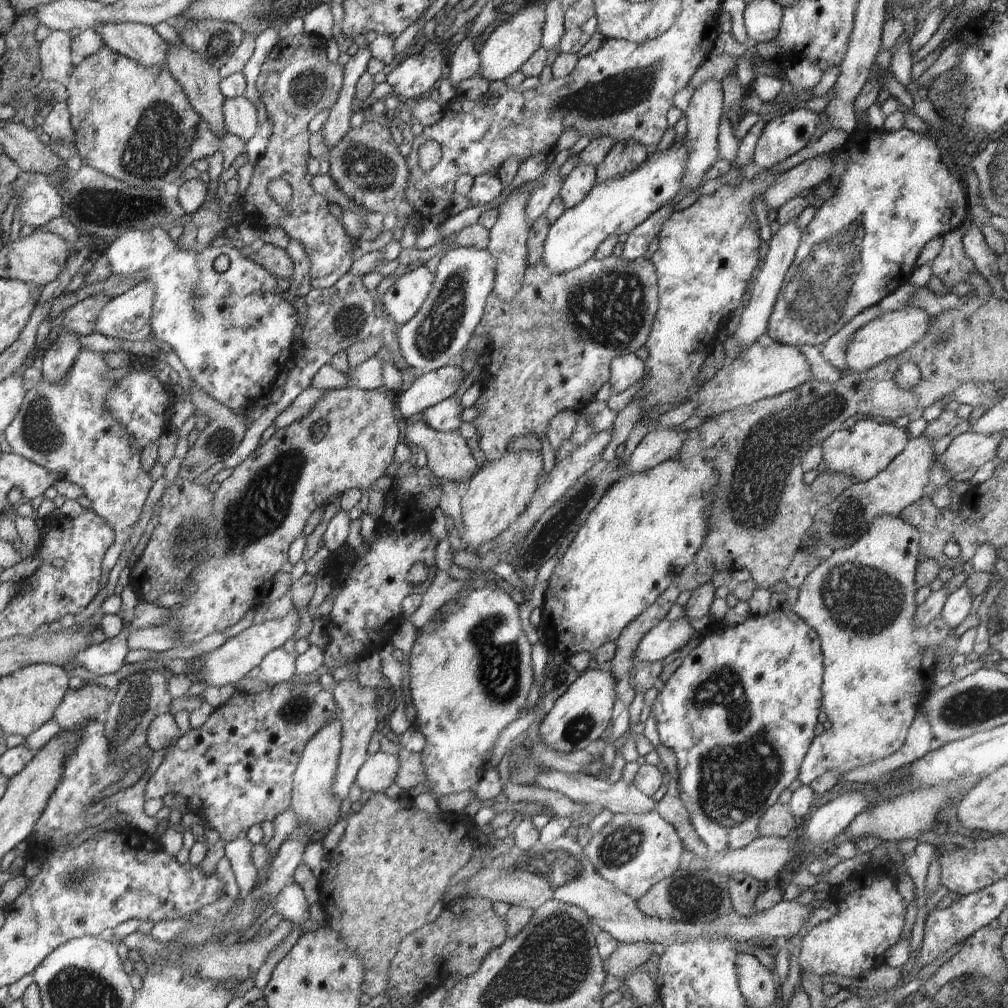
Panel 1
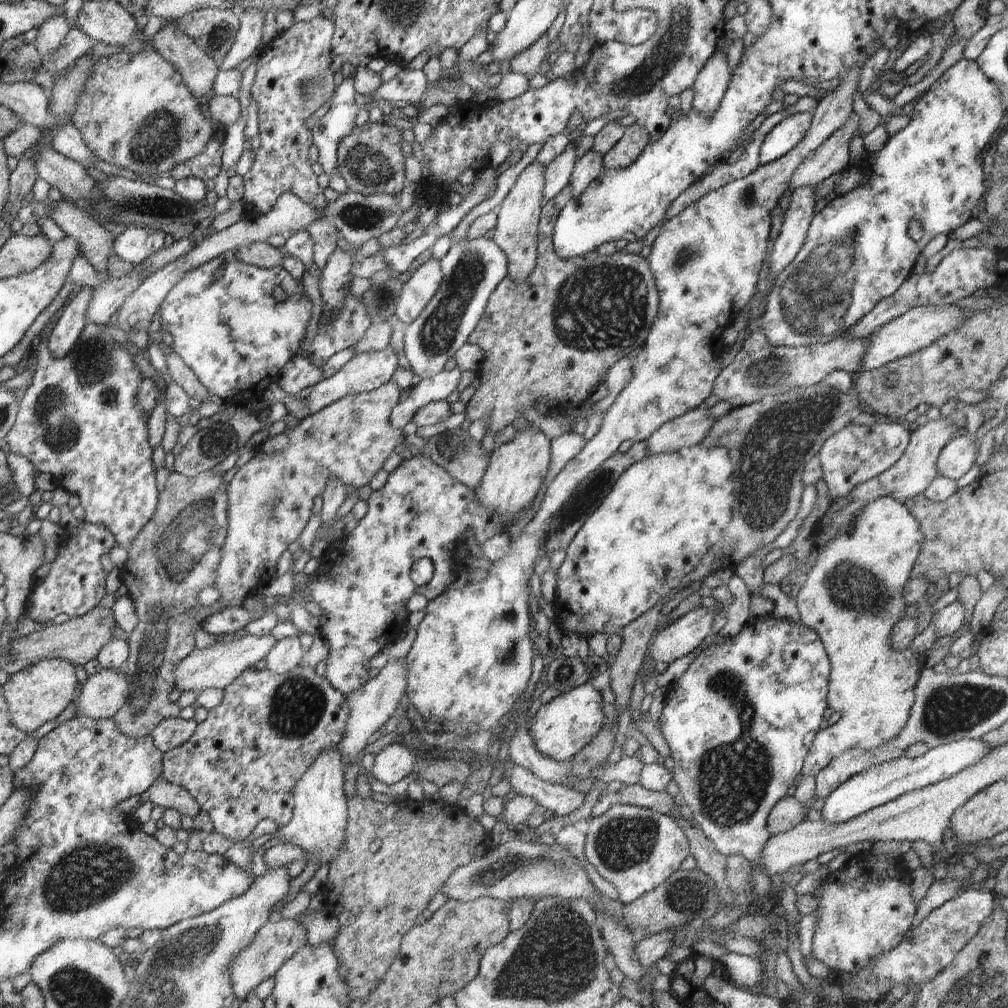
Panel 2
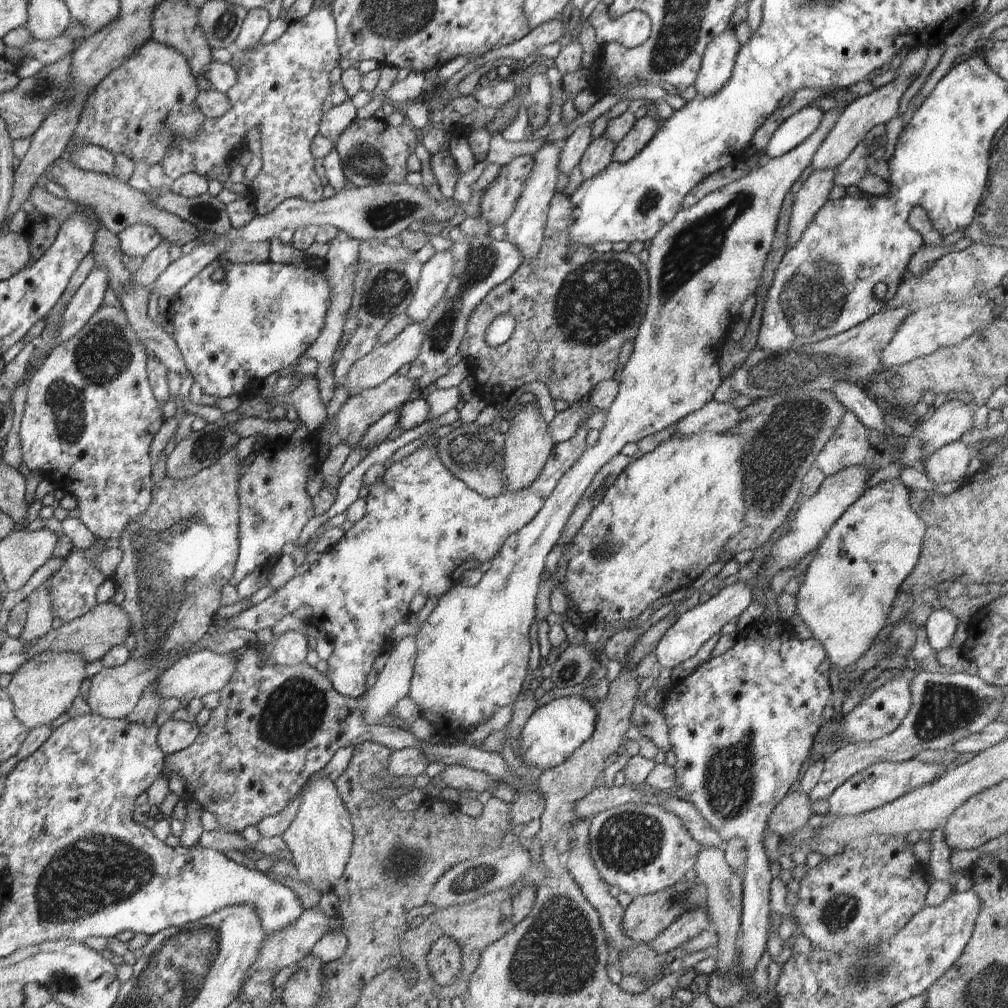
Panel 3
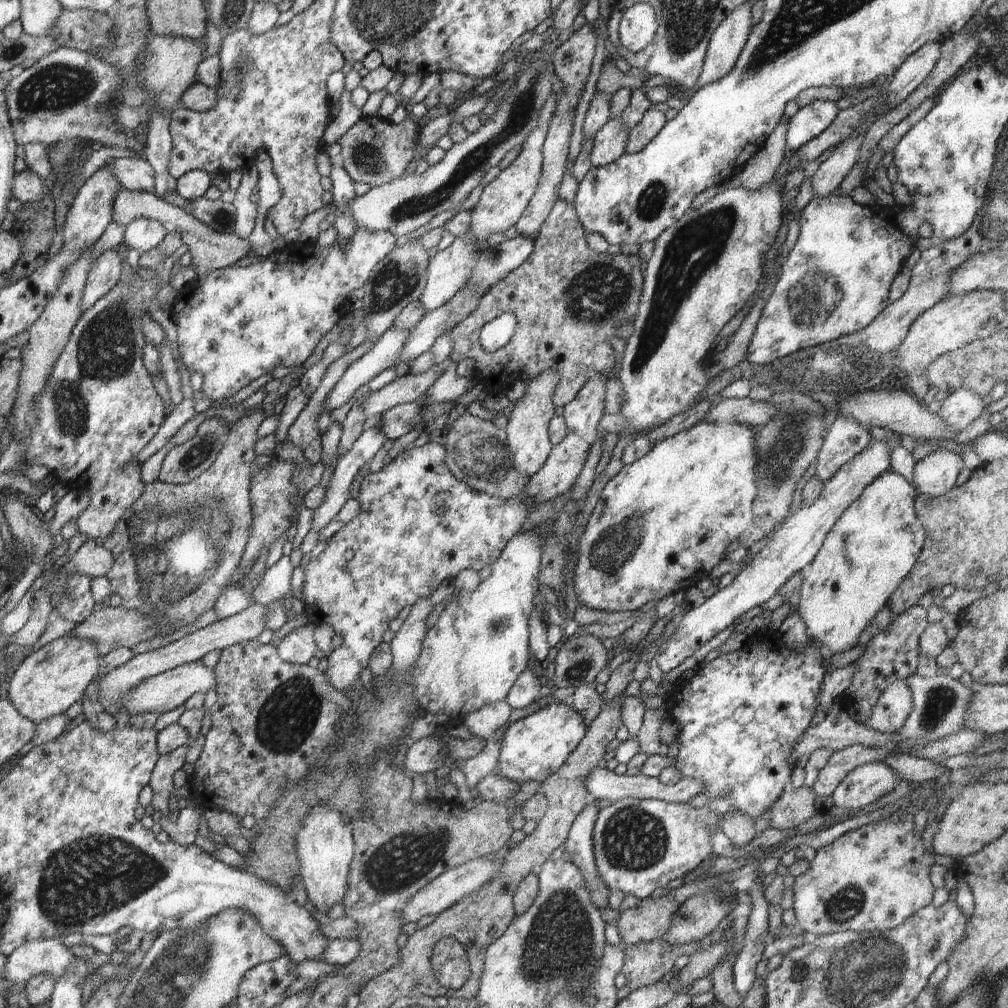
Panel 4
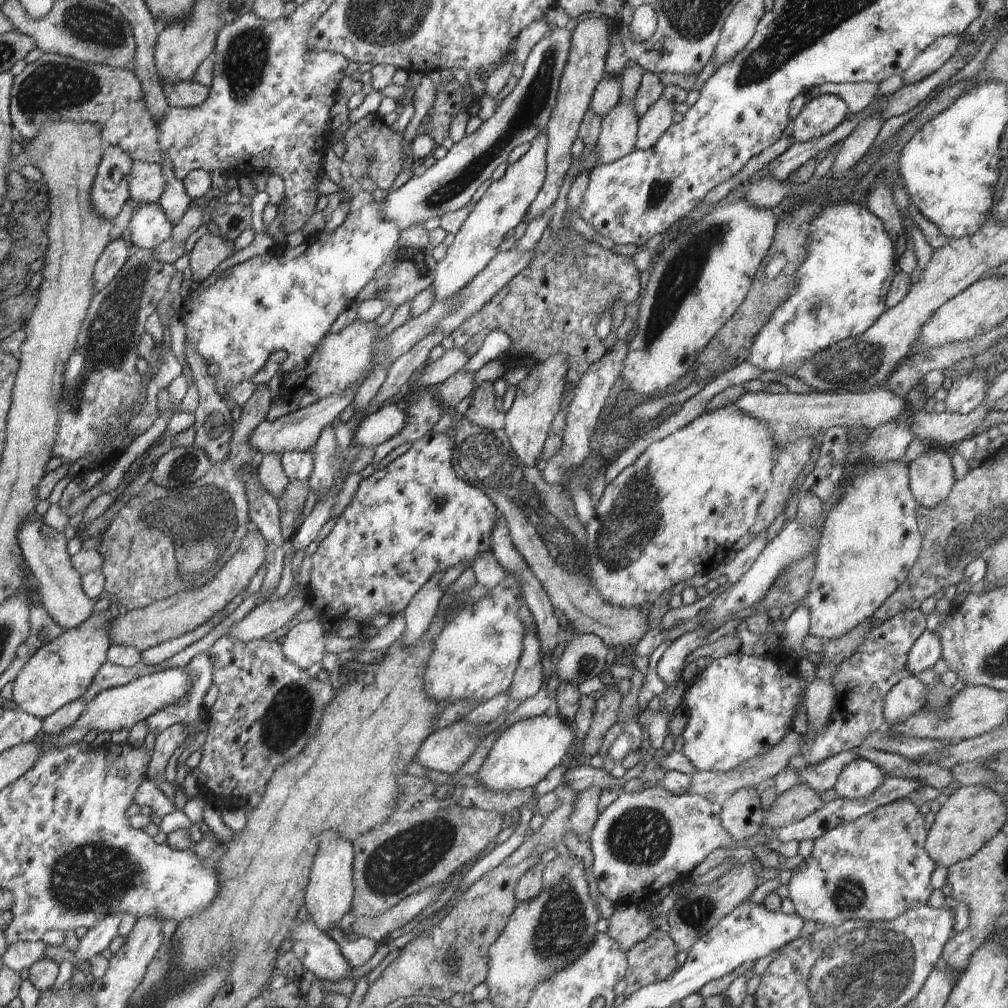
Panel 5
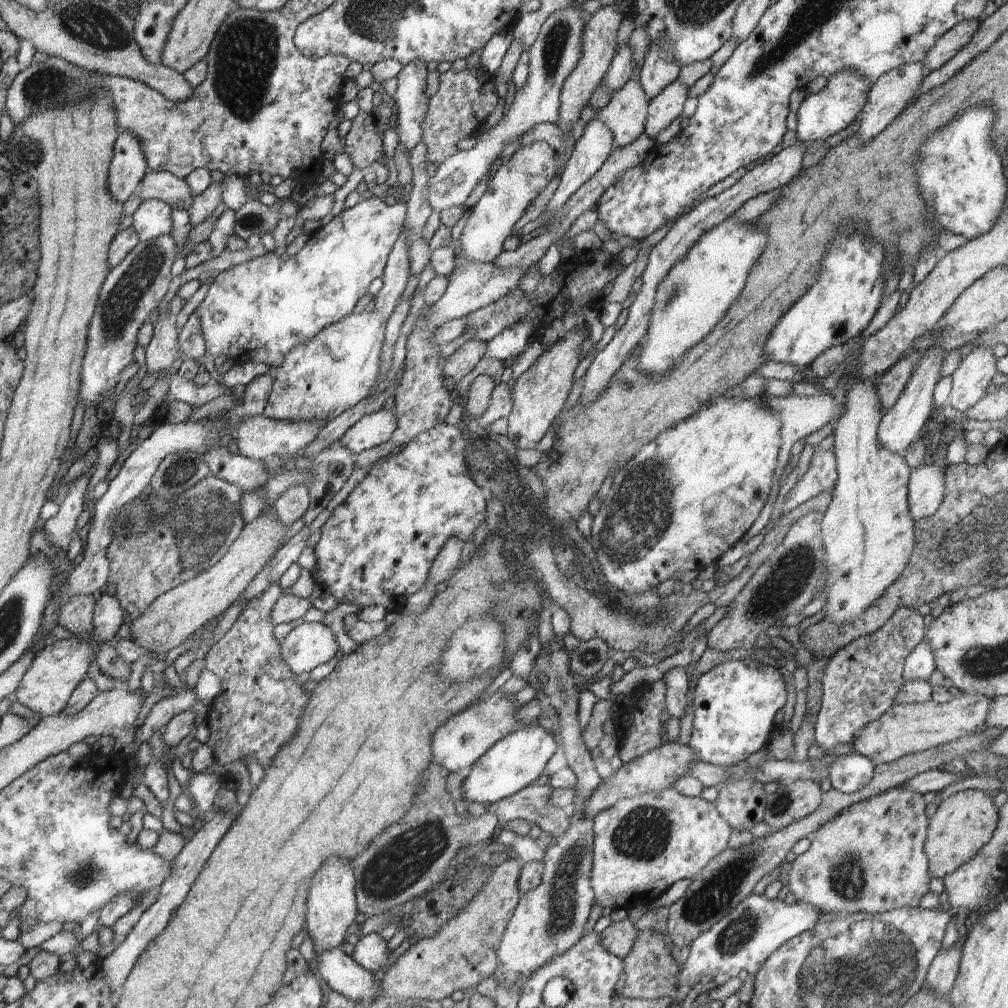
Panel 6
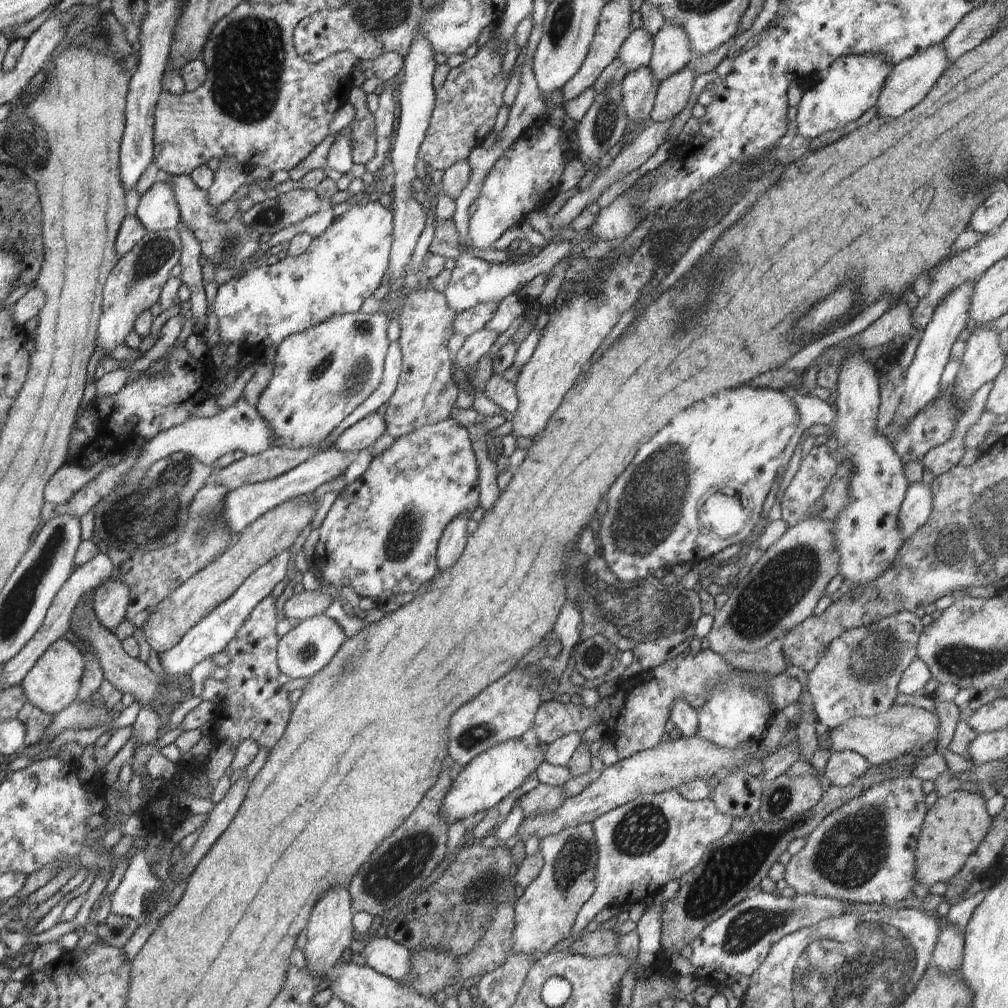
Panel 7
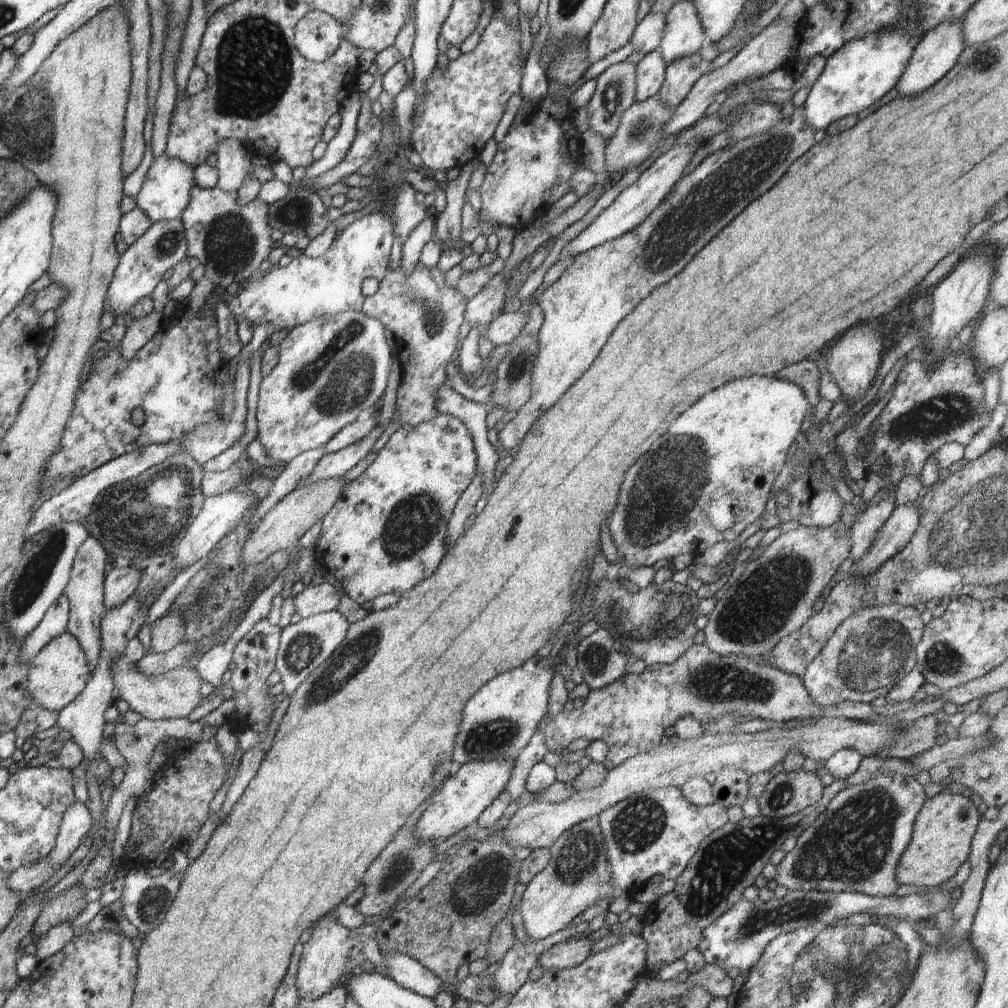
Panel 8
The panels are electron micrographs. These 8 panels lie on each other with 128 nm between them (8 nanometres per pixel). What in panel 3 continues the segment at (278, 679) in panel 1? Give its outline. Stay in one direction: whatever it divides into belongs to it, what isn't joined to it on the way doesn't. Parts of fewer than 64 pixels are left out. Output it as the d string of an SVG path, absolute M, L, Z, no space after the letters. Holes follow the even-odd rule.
M288 631L272 643L269 654L280 666L294 666L304 662L308 654L308 642L304 632Z

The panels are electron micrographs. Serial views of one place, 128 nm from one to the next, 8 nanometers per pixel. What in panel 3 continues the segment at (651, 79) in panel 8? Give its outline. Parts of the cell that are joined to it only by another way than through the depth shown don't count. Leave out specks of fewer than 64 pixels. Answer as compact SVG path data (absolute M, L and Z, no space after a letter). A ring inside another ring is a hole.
M600 136L600 138L594 139L578 163L582 178L599 175L609 164L612 164L614 150L616 150L616 144L610 142L610 138Z

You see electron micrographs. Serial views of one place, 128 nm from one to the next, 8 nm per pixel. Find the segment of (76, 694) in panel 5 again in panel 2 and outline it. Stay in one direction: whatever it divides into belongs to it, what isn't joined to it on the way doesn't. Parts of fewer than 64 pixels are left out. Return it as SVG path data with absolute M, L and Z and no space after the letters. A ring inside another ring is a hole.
M60 658L40 660L11 674L10 680L2 685L10 722L27 735L37 732L40 726L54 720L75 700L76 683L73 664Z

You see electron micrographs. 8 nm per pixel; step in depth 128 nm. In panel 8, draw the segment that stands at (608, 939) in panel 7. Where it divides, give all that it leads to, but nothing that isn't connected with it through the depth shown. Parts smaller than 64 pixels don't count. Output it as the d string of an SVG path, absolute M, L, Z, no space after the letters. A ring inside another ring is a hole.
M580 935L577 938L557 943L550 947L546 952L540 954L538 966L546 970L564 970L573 966L582 964L592 952L593 942L586 935Z

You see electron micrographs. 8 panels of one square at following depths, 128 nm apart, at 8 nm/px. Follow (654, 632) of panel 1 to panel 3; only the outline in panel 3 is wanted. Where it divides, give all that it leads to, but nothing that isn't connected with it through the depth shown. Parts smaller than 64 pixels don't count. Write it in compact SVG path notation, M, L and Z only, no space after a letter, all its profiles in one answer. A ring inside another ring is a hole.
M740 578L732 585L722 585L718 594L711 596L708 601L696 605L688 612L684 612L656 643L655 653L660 665L672 670L688 658L692 658L705 642L720 633L723 626L738 619L740 614L753 602L749 584L750 582Z

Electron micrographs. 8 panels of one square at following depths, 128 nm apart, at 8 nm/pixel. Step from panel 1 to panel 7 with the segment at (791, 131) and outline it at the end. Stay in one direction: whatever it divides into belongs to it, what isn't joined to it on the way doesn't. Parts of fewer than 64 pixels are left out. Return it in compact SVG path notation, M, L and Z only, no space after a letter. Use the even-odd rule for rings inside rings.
M846 54L836 58L821 74L821 78L804 91L797 105L797 134L814 140L824 132L844 128L858 120L877 103L880 90L890 76L894 64L884 62L878 54Z

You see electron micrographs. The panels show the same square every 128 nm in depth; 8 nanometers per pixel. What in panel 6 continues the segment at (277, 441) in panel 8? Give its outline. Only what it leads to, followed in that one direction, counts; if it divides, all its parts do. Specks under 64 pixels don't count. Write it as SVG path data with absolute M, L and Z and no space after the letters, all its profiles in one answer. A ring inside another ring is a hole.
M414 60L404 65L397 76L397 89L393 97L398 104L396 132L399 136L399 147L406 148L408 154L422 140L422 122L429 110L429 97L426 96L428 73L426 62ZM402 226L394 248L390 251L382 273L384 285L375 296L376 308L372 312L352 313L318 332L312 340L294 346L282 364L277 367L263 415L282 422L296 420L322 420L332 422L344 414L348 408L356 406L371 396L380 372L380 354L388 319L398 298L410 278L410 250L408 250L408 230Z

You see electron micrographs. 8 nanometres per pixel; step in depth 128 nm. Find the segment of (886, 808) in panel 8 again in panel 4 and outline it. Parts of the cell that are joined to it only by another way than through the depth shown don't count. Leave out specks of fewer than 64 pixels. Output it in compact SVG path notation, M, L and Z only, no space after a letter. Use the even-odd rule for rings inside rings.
M893 814L886 819L876 821L872 824L861 826L857 829L848 831L836 840L832 844L828 844L817 850L816 855L812 861L809 862L809 868L804 874L796 876L793 891L794 891L794 902L793 909L797 918L798 929L804 930L805 932L812 932L812 935L834 935L836 932L845 932L846 934L857 934L860 935L864 932L870 932L876 934L878 931L884 932L896 926L900 926L906 918L910 918L918 909L928 906L931 904L933 899L934 887L930 883L930 866L934 864L934 859L931 854L926 852L924 848L924 842L922 836L914 830L913 814Z

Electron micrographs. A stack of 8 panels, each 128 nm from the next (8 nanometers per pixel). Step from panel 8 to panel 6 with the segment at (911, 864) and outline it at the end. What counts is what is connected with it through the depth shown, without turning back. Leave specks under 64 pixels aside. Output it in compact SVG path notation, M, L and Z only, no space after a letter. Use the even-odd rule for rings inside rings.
M968 789L965 791L958 790L952 796L943 799L937 806L936 812L928 822L926 842L924 842L924 854L928 858L928 874L931 878L944 878L952 874L961 864L968 862L976 852L992 838L996 826L998 826L999 809L994 805L993 798L988 796L985 791Z

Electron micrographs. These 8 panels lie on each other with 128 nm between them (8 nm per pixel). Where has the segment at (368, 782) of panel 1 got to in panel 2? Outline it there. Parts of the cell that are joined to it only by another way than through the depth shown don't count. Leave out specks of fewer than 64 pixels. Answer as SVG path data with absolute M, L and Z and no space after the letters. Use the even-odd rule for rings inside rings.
M393 743L376 756L370 778L390 786L414 772L417 760L404 745Z

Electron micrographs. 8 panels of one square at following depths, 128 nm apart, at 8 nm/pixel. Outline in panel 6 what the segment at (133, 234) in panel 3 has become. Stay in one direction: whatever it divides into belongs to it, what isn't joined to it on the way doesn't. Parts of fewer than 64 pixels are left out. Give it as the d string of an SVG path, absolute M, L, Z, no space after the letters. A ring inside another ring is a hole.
M148 199L139 204L132 216L133 230L140 241L147 241L172 230L172 207L162 200Z

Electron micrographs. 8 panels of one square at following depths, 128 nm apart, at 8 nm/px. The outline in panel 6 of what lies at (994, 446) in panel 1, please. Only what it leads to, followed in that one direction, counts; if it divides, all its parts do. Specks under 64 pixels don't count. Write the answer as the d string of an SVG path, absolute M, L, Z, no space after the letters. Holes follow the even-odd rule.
M932 460L911 470L908 483L908 508L912 520L931 517L944 500L946 488L945 469L933 464Z

